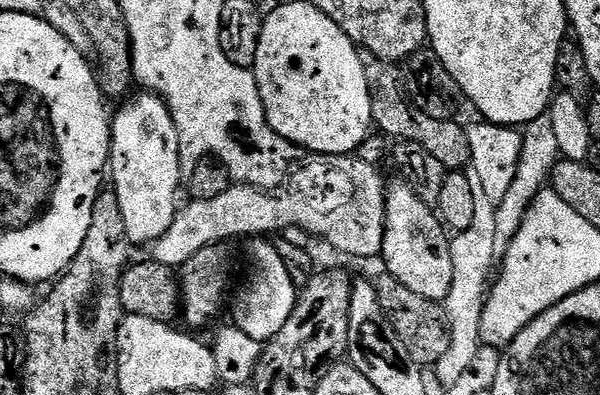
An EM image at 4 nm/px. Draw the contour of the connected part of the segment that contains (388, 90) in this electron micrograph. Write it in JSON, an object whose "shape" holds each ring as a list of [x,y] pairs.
{"shape":[[[360,51],[359,57],[365,70],[367,89],[371,95],[371,118],[376,129],[380,128],[387,136],[395,136],[396,141],[408,140],[425,146],[441,166],[448,170],[463,170],[470,165],[471,151],[467,128],[455,120],[429,118],[417,105],[407,99],[407,88],[403,85],[402,71],[392,61],[377,58],[371,52]]]}

